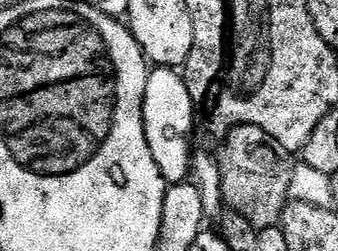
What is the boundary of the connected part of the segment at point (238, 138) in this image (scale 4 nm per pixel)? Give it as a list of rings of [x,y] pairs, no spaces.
[[[236,125],[223,136],[218,154],[224,203],[236,211],[257,232],[279,224],[284,208],[290,202],[290,181],[293,160],[262,129],[254,125]]]

